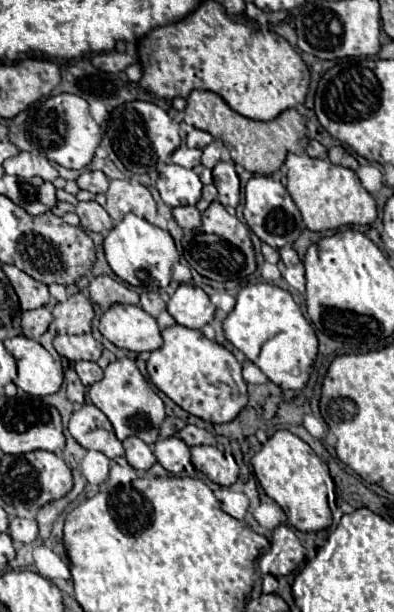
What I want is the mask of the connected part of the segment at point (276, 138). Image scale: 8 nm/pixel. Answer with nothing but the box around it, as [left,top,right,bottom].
[184,90,307,176]

